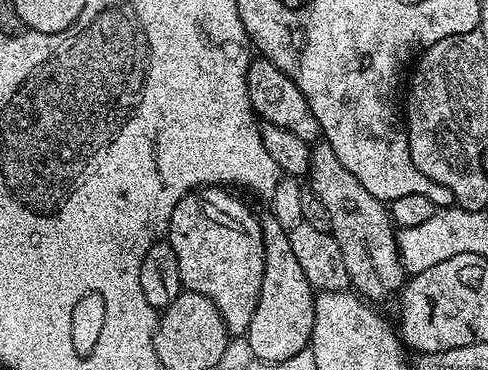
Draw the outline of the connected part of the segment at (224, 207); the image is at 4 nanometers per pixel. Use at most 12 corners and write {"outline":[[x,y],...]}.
{"outline":[[224,187],[185,195],[166,241],[183,288],[247,334],[261,218]]}

